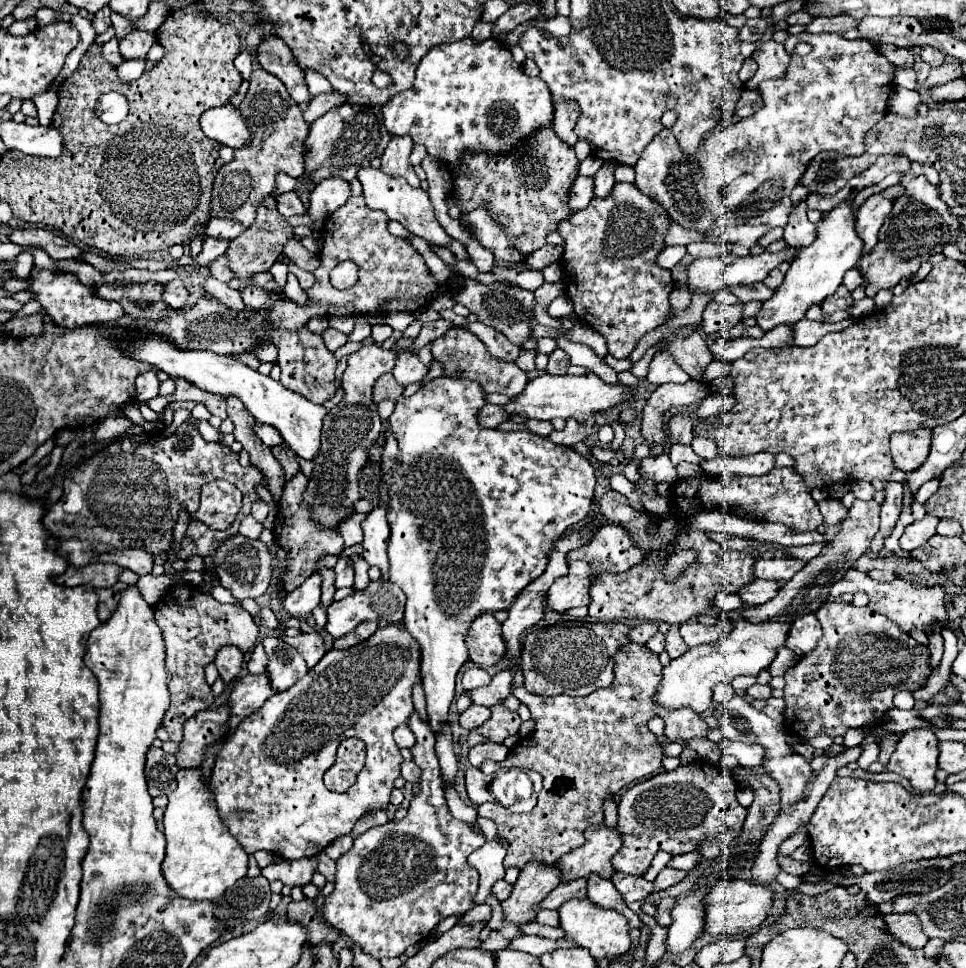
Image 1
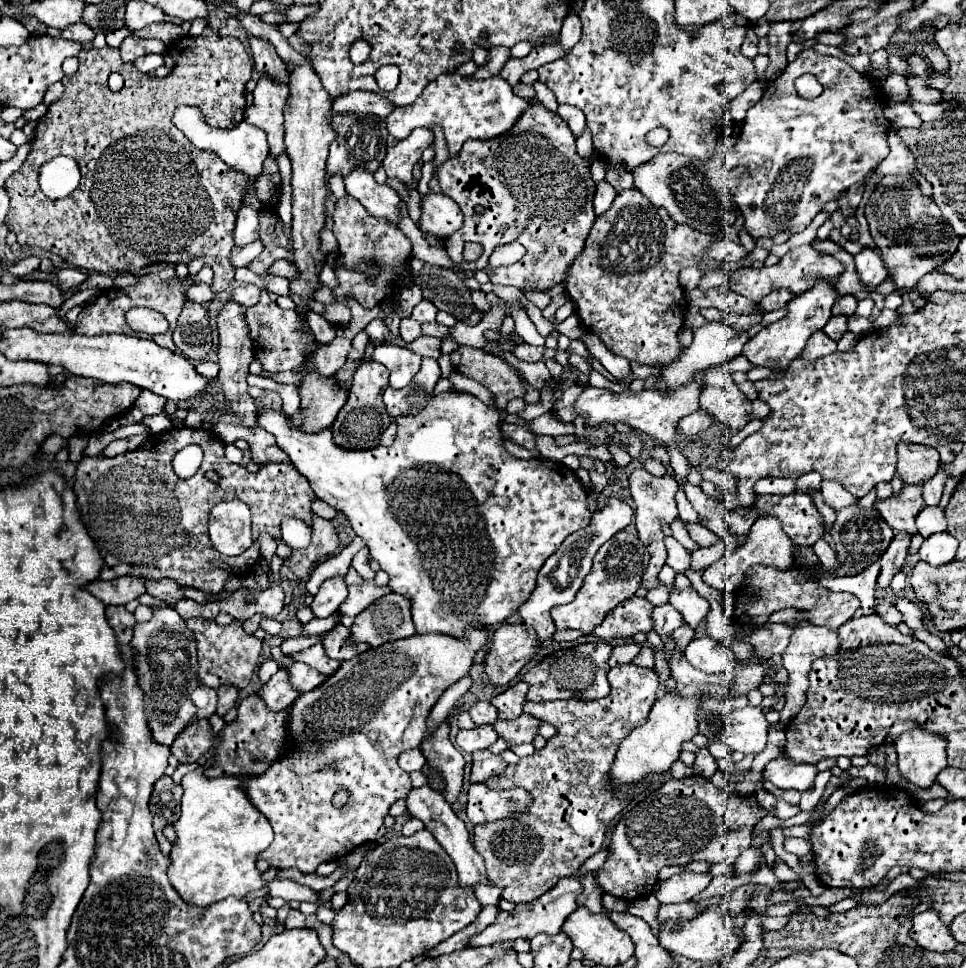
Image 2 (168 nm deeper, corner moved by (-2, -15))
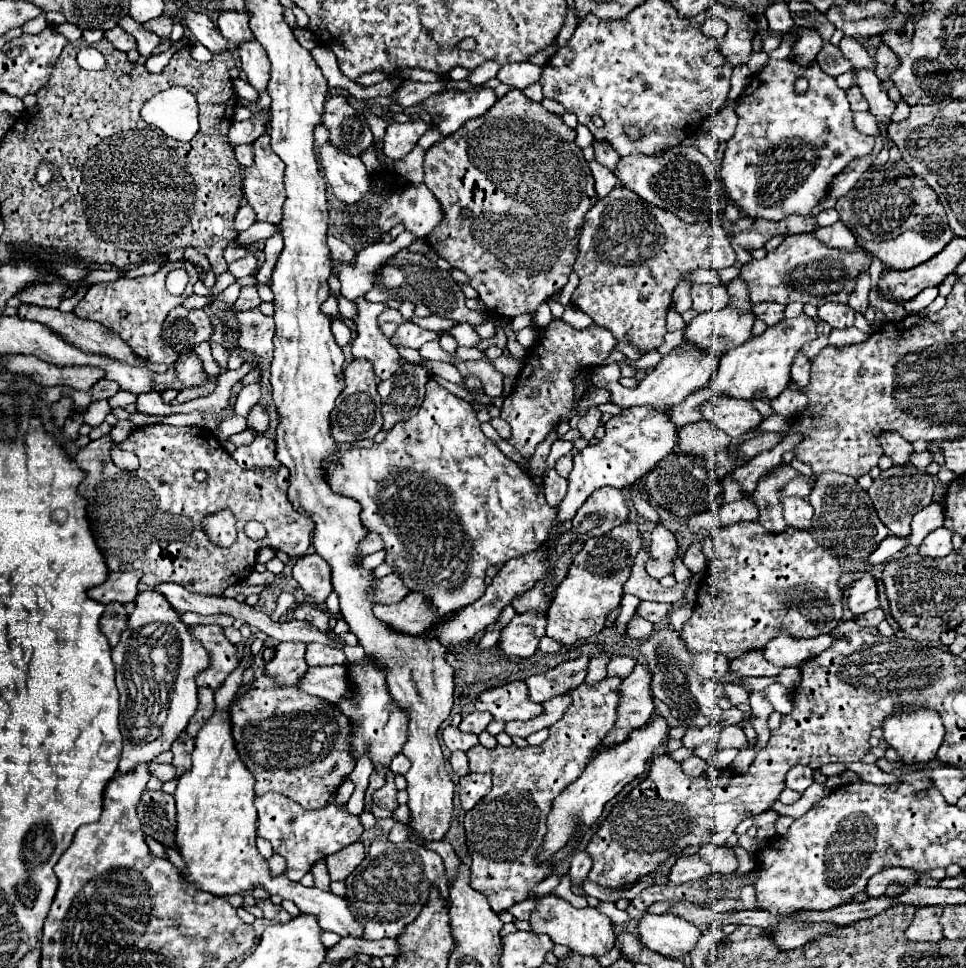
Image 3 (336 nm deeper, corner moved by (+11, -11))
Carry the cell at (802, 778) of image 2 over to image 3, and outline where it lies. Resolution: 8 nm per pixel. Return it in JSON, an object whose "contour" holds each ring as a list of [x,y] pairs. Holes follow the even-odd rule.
{"contour":[[[794,766],[788,776],[786,776],[786,786],[796,790],[796,792],[804,792],[810,784],[814,782],[814,770],[806,768],[806,766]]]}

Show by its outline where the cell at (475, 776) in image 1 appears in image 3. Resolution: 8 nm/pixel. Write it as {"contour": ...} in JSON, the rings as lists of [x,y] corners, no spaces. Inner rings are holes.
{"contour":[[[466,774],[460,778],[458,784],[458,798],[462,802],[464,810],[470,810],[476,806],[488,792],[490,792],[492,774]]]}

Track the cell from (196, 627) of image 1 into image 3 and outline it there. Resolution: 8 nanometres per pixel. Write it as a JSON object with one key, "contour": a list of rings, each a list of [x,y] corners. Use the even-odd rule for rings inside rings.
{"contour":[[[196,626],[192,628],[192,634],[202,642],[202,646],[208,650],[212,664],[208,672],[202,672],[196,678],[198,686],[208,686],[212,690],[220,688],[222,682],[228,678],[228,674],[238,666],[238,656],[234,644],[230,644],[218,626]]]}

